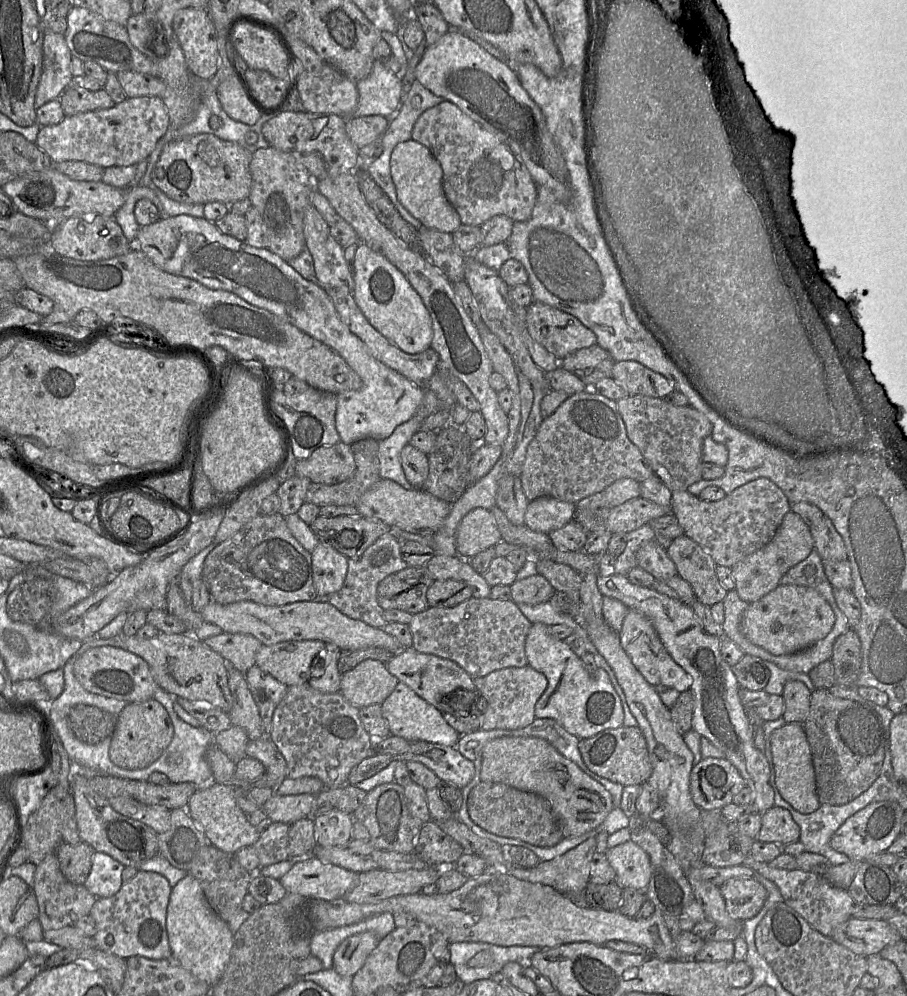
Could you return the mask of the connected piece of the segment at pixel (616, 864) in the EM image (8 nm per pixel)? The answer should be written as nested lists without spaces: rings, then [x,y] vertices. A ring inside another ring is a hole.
[[[627,841],[606,851],[615,872],[615,881],[623,888],[645,891],[651,877],[648,854],[633,841]]]

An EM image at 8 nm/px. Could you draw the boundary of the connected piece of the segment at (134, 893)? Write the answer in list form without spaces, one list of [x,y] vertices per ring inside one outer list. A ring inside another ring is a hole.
[[[139,870],[115,895],[97,898],[89,913],[95,921],[96,933],[92,937],[95,947],[123,959],[132,956],[153,960],[169,958],[166,916],[171,890],[163,875]]]

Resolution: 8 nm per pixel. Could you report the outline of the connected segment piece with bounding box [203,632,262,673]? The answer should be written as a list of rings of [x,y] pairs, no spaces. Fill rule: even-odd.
[[[227,632],[207,638],[203,642],[218,653],[228,665],[242,673],[246,673],[255,665],[256,654],[262,645],[250,634]]]

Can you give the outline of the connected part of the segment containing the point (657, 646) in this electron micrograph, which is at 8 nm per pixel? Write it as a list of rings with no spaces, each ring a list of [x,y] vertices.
[[[629,609],[619,632],[620,644],[637,670],[652,685],[663,685],[680,693],[689,690],[692,677],[678,665],[665,649],[655,628],[642,613]]]

